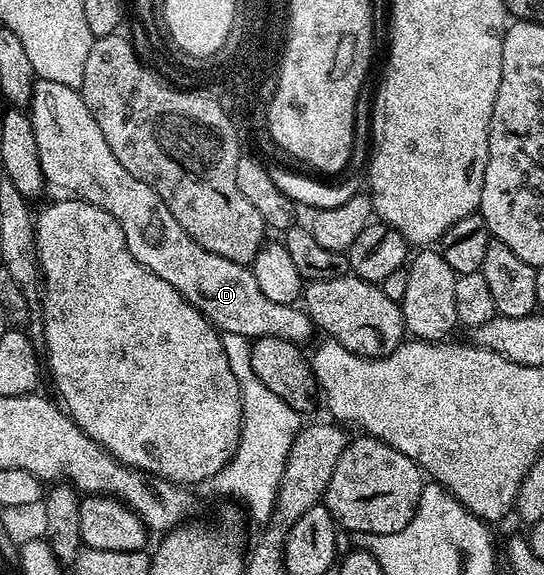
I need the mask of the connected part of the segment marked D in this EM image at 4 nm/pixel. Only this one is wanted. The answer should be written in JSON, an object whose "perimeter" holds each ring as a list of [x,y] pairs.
{"perimeter":[[[36,79],[29,105],[29,115],[33,122],[33,138],[37,138],[37,158],[41,158],[43,179],[48,185],[56,188],[56,193],[84,200],[109,214],[121,226],[121,234],[125,234],[125,242],[129,246],[129,254],[141,262],[157,278],[165,278],[173,290],[177,290],[203,316],[206,316],[220,333],[228,332],[245,336],[248,340],[260,340],[262,336],[272,336],[288,340],[300,346],[306,345],[311,335],[316,335],[315,323],[302,307],[295,304],[272,302],[265,298],[257,287],[257,278],[253,278],[250,267],[237,262],[229,262],[229,258],[221,258],[221,254],[213,254],[213,250],[205,250],[173,218],[173,214],[165,202],[145,182],[133,178],[121,162],[117,162],[113,150],[109,150],[109,142],[105,142],[105,134],[101,134],[101,126],[97,126],[97,118],[89,114],[89,106],[85,106],[82,95],[69,86],[61,86],[61,82],[49,82]]]}

